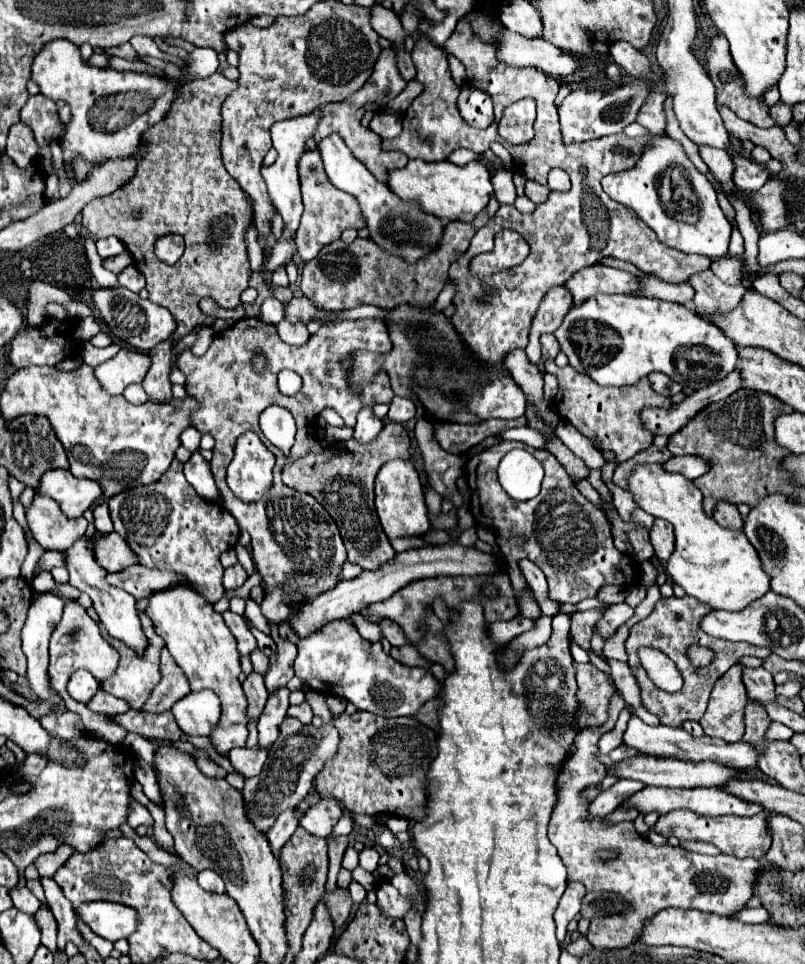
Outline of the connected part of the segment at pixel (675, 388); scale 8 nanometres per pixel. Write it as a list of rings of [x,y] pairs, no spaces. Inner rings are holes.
[[[651,372],[649,374],[649,382],[659,394],[665,394],[665,396],[673,396],[673,394],[681,392],[681,384],[673,382],[669,376],[665,376],[661,372]]]

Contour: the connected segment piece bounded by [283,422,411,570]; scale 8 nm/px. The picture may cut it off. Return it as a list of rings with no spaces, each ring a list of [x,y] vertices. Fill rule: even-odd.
[[[387,422],[385,428],[381,430],[379,438],[367,446],[347,440],[341,444],[327,444],[321,440],[325,452],[315,456],[307,454],[305,458],[297,460],[291,466],[285,466],[283,470],[283,484],[299,490],[299,492],[309,492],[315,496],[323,508],[333,516],[341,530],[341,538],[347,548],[347,558],[349,562],[361,566],[363,570],[377,570],[379,566],[391,562],[395,558],[395,550],[383,534],[379,516],[375,514],[375,494],[373,494],[373,482],[379,472],[379,468],[391,460],[391,458],[401,458],[409,460],[409,434],[403,428],[403,424],[397,422]]]

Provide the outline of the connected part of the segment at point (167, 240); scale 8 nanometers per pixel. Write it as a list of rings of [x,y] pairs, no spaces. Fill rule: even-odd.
[[[177,234],[159,236],[157,242],[155,242],[155,254],[161,262],[175,264],[183,254],[183,238],[177,236]]]

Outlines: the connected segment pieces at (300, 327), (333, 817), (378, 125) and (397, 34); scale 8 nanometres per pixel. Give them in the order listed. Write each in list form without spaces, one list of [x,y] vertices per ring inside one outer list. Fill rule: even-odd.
[[[283,320],[277,324],[277,332],[279,332],[281,340],[291,346],[303,346],[309,340],[309,332],[307,332],[305,324],[291,324],[291,322]]]
[[[323,798],[323,800],[319,800],[319,804],[309,808],[301,816],[299,826],[305,828],[313,836],[329,836],[339,818],[341,818],[341,810],[337,808],[335,800]]]
[[[377,112],[369,124],[369,128],[381,138],[395,138],[401,132],[401,118],[397,114]]]
[[[375,4],[371,14],[371,26],[375,28],[375,32],[387,40],[391,40],[393,44],[405,44],[407,32],[401,24],[401,20],[397,18],[397,14],[393,10],[383,8],[381,4]]]

